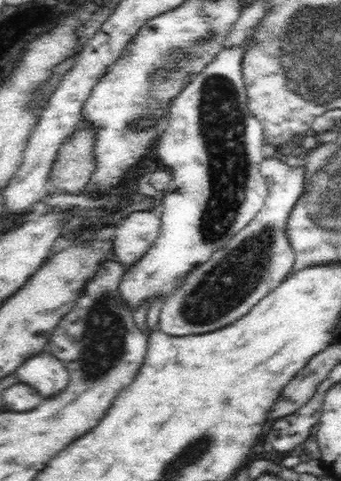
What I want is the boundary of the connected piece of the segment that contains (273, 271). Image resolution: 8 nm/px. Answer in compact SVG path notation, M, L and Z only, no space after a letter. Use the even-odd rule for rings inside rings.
M278 157L265 158L260 173L266 178L267 197L263 209L224 248L192 269L176 291L166 297L156 329L176 337L216 331L238 321L242 315L276 289L293 266L295 253L286 235L288 217L305 188L305 167L291 168Z

